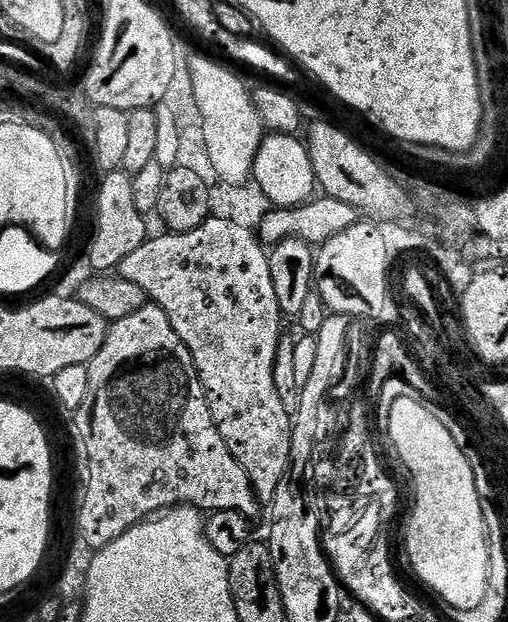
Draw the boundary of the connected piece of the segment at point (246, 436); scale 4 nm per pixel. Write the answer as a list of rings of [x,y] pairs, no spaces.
[[[209,218],[202,226],[198,226],[189,232],[168,230],[161,236],[148,238],[142,246],[139,246],[138,250],[127,255],[118,267],[118,274],[122,278],[126,278],[126,282],[135,282],[136,285],[142,286],[142,290],[146,290],[149,301],[156,307],[161,308],[166,314],[166,318],[170,318],[170,326],[174,326],[178,338],[182,338],[186,350],[190,350],[190,354],[194,358],[194,366],[198,370],[198,378],[202,382],[204,391],[208,393],[208,405],[210,406],[210,414],[214,418],[214,426],[218,430],[218,434],[222,434],[222,442],[226,442],[226,446],[230,446],[230,454],[234,454],[238,466],[242,466],[242,470],[246,470],[252,488],[256,491],[256,499],[261,502],[272,502],[274,500],[278,484],[288,472],[288,464],[291,462],[293,425],[293,417],[286,414],[285,407],[282,406],[277,387],[274,384],[275,358],[282,339],[282,333],[280,333],[282,313],[278,306],[278,294],[274,294],[274,278],[270,278],[269,255],[269,249],[260,243],[259,235],[253,229],[247,228],[245,224],[239,224],[232,220]]]

